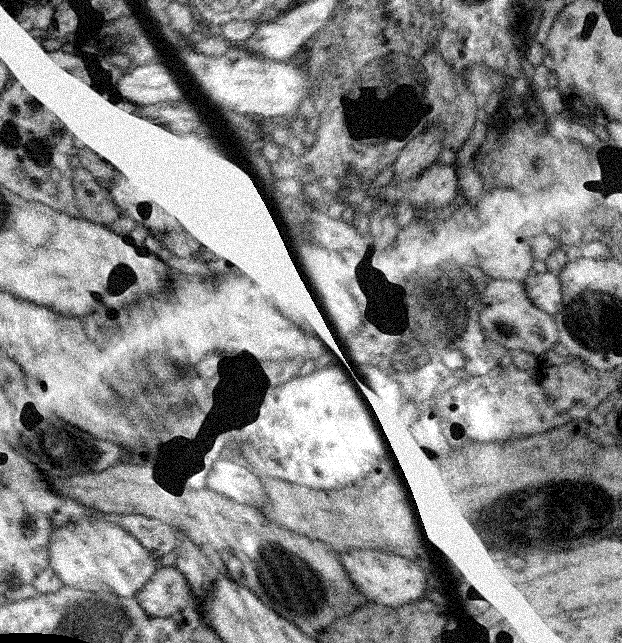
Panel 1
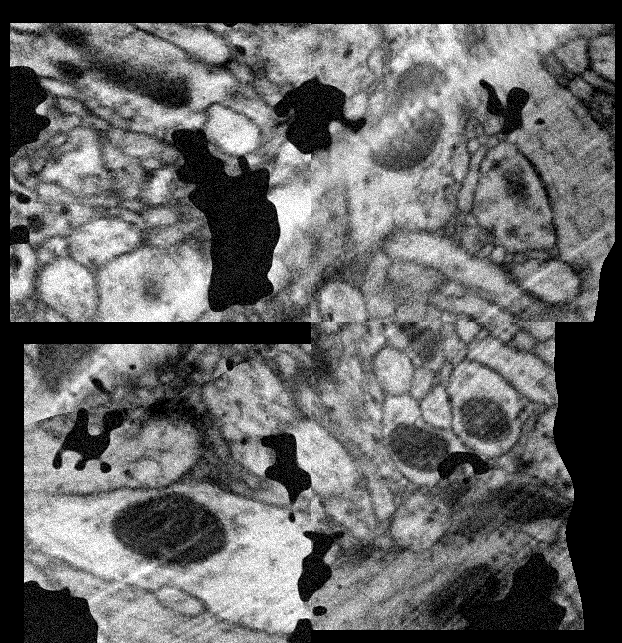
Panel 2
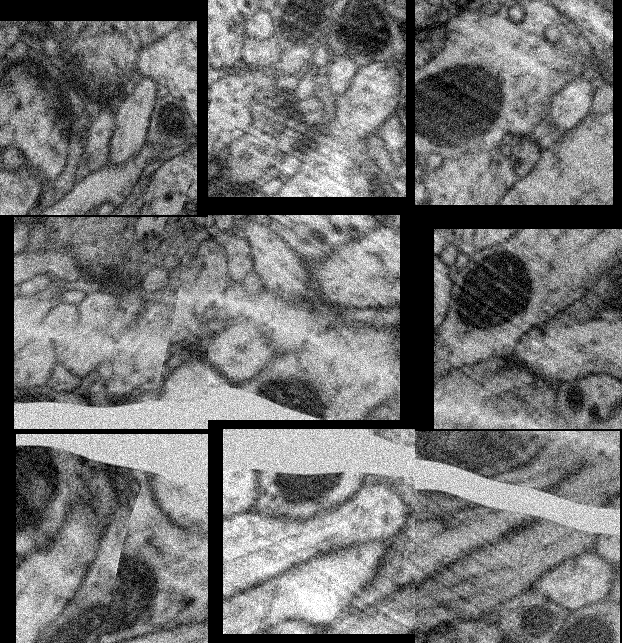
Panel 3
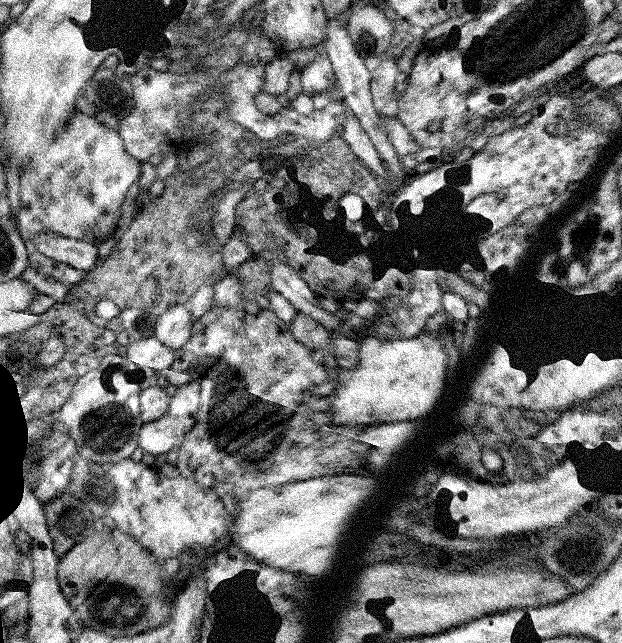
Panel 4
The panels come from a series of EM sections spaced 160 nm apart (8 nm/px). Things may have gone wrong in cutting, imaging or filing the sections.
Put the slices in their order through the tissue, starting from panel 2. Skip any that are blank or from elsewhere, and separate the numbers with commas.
2, 1, 4, 3

